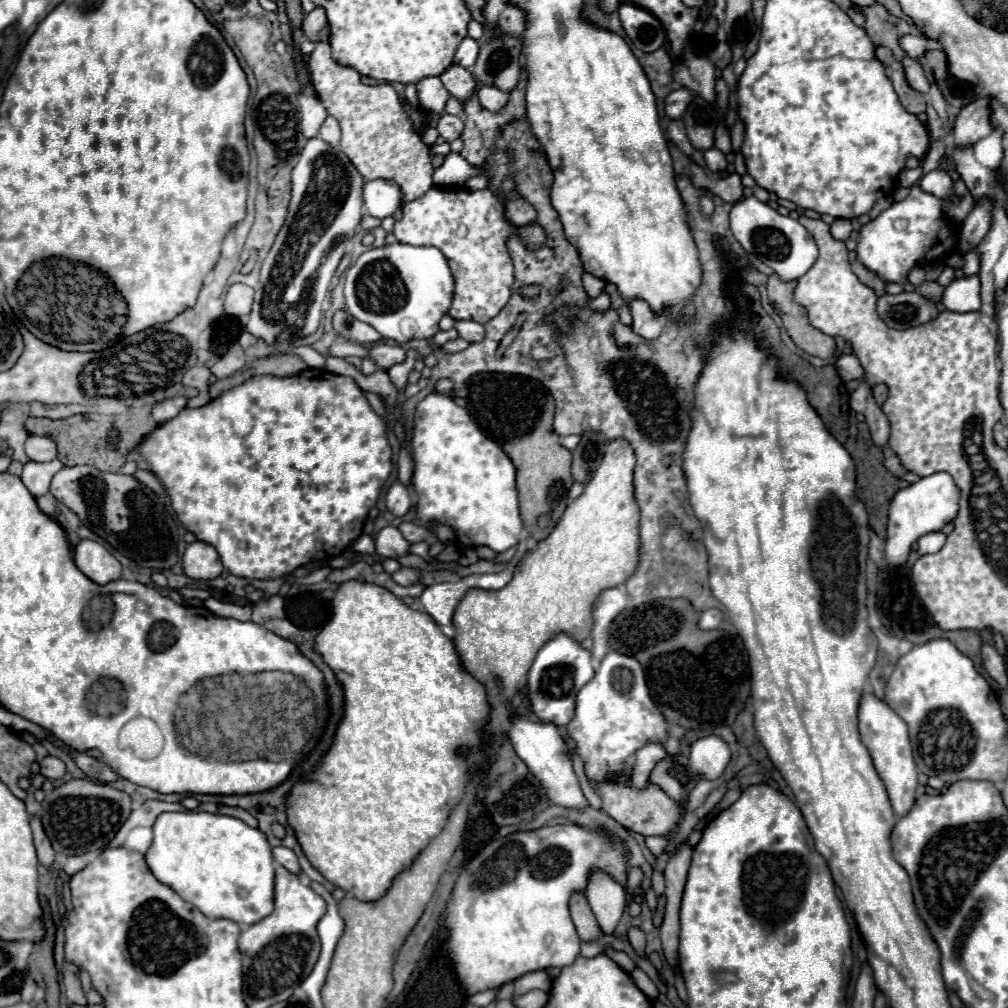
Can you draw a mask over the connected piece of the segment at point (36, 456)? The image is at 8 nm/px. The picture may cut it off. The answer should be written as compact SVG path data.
M30 434L26 440L26 454L34 462L50 462L56 458L56 444L46 436Z

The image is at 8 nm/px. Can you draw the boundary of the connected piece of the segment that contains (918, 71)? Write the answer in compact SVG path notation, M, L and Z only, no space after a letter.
M904 56L904 58L902 58L902 64L904 64L904 70L906 70L908 84L910 84L914 90L926 94L928 88L930 88L930 84L928 84L928 80L926 80L926 76L924 76L922 64L920 64L918 60L910 58L910 56Z

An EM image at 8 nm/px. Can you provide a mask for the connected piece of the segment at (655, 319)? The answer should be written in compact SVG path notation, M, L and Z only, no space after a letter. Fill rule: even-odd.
M634 298L630 300L630 310L632 310L632 328L636 334L640 334L646 340L654 340L660 336L662 328L666 326L666 322L672 316L672 310L662 310L660 314L652 312L652 308L642 300L642 298Z

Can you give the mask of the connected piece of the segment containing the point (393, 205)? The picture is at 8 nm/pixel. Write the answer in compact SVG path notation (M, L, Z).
M372 180L364 184L364 208L374 218L392 216L402 206L402 192L392 180Z

